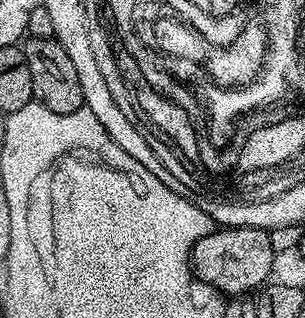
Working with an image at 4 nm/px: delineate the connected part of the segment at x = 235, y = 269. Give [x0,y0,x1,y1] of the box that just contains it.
[191,227,276,297]

